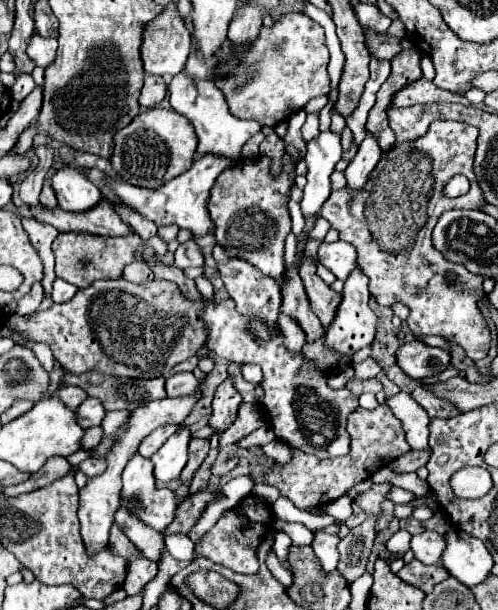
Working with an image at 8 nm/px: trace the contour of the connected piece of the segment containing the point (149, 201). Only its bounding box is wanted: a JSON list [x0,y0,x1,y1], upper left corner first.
[105,154,231,238]

